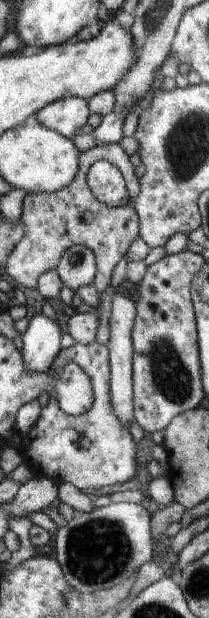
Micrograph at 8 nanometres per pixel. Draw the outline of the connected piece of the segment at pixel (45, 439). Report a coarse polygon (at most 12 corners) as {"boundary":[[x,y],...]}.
{"boundary":[[106,345],[60,349],[92,401],[78,416],[49,397],[19,452],[57,485],[121,485],[135,443],[109,403]]}

